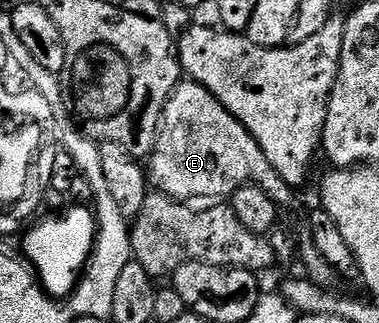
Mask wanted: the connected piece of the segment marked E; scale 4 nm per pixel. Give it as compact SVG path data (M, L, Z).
M182 80L173 88L172 93L168 96L168 102L164 106L160 129L156 135L156 149L152 151L146 162L146 177L153 187L161 194L169 194L170 197L177 200L192 200L188 198L212 198L208 200L228 200L231 199L232 193L240 186L260 186L276 201L277 207L284 208L292 202L293 187L286 184L286 180L282 180L282 176L278 176L278 172L270 164L270 160L266 160L266 152L262 152L262 148L258 144L258 140L254 140L254 136L250 136L250 132L241 124L239 120L230 113L213 94L208 91L202 84L191 80Z

